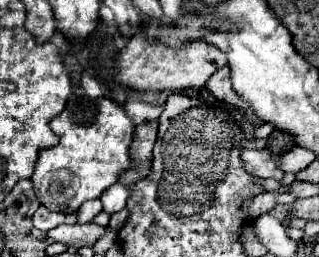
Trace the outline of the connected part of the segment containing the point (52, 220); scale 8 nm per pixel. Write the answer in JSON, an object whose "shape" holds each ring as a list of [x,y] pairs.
{"shape":[[[39,206],[39,210],[33,214],[33,226],[43,230],[43,232],[47,232],[47,230],[59,226],[59,224],[75,224],[75,220],[77,220],[75,212],[69,212],[69,214],[51,212],[45,206]]]}

